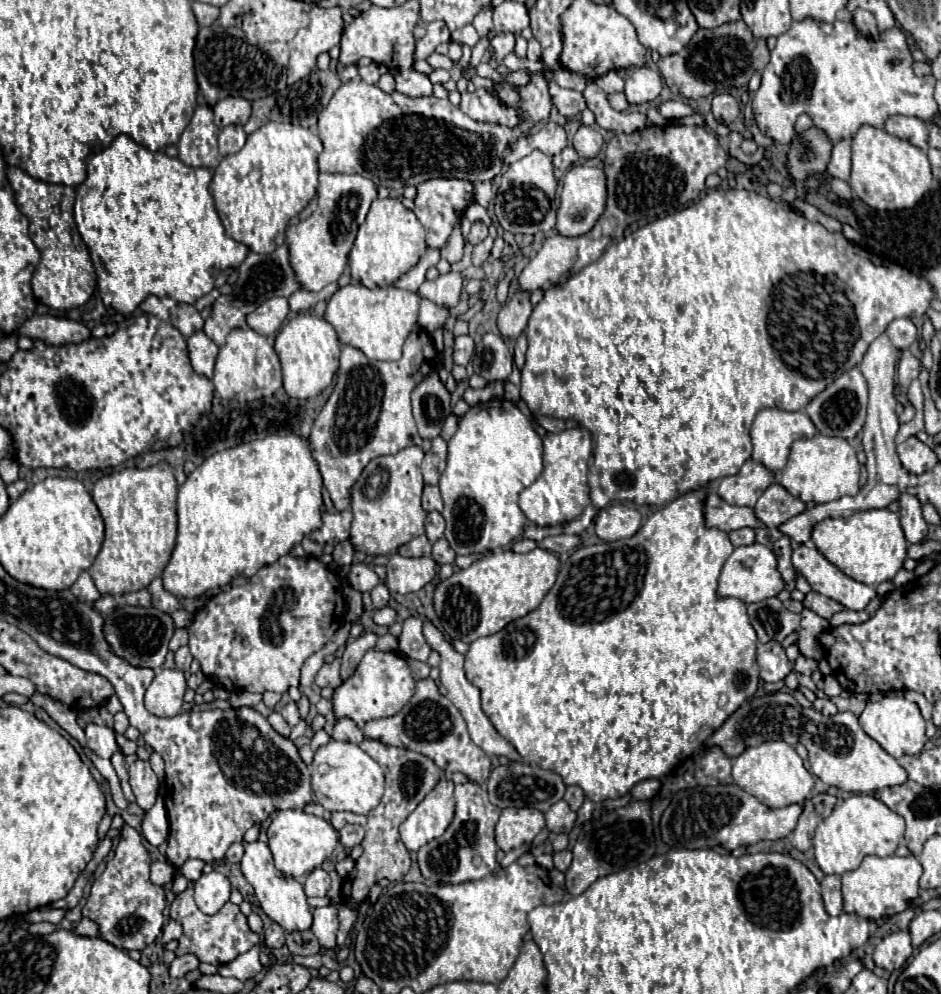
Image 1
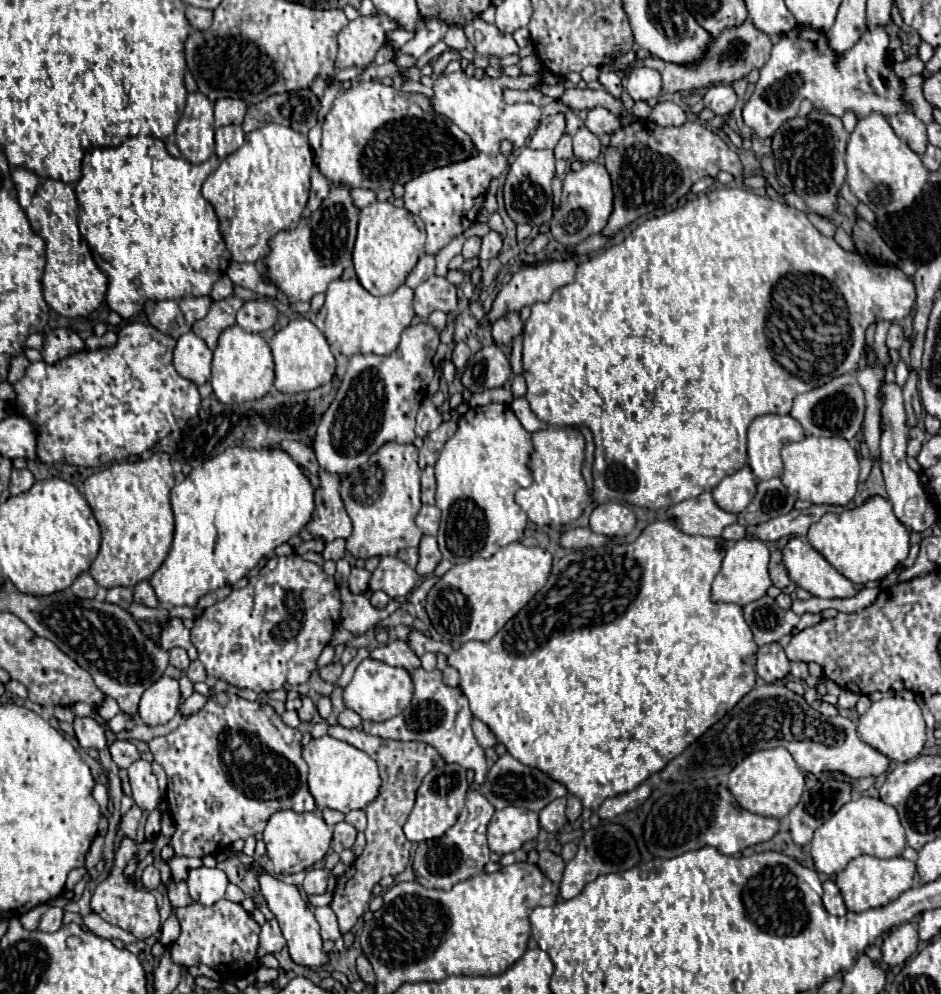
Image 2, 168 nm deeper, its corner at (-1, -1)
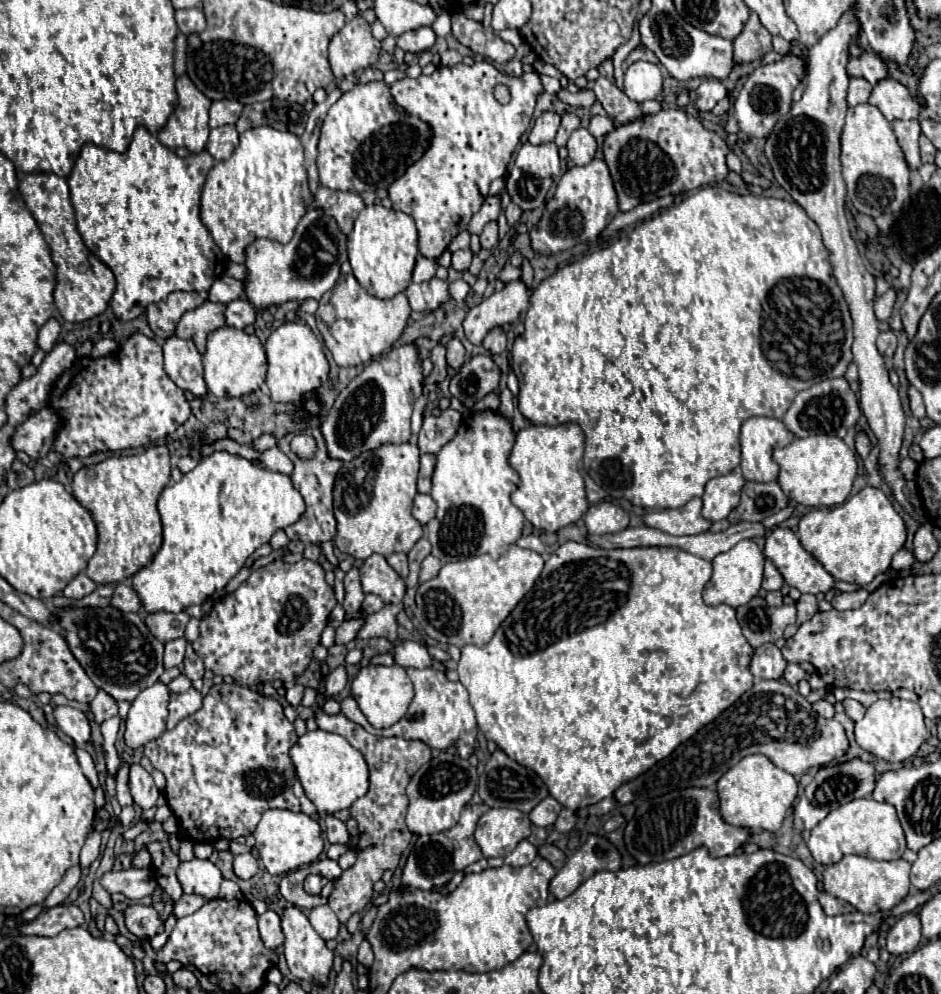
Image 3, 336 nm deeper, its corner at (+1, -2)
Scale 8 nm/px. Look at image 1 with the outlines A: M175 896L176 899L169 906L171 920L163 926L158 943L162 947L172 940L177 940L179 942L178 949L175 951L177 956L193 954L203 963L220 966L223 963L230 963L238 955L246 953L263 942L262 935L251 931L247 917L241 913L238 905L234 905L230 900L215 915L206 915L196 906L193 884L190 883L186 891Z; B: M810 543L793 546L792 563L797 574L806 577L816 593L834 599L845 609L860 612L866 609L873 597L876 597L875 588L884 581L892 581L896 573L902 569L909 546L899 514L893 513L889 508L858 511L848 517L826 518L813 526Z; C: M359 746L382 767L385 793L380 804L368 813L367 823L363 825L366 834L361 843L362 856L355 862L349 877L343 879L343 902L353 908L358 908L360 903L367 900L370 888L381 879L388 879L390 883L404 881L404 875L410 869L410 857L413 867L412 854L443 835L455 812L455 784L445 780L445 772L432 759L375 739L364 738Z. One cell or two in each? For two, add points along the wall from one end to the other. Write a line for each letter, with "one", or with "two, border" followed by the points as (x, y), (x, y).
A: two, border (171, 919), (176, 920), (183, 931), (177, 940)
B: two, border (810, 544), (814, 545), (845, 574), (859, 582), (870, 584), (874, 588)
C: two, border (444, 780), (441, 780), (399, 825), (398, 834), (401, 842), (412, 853)

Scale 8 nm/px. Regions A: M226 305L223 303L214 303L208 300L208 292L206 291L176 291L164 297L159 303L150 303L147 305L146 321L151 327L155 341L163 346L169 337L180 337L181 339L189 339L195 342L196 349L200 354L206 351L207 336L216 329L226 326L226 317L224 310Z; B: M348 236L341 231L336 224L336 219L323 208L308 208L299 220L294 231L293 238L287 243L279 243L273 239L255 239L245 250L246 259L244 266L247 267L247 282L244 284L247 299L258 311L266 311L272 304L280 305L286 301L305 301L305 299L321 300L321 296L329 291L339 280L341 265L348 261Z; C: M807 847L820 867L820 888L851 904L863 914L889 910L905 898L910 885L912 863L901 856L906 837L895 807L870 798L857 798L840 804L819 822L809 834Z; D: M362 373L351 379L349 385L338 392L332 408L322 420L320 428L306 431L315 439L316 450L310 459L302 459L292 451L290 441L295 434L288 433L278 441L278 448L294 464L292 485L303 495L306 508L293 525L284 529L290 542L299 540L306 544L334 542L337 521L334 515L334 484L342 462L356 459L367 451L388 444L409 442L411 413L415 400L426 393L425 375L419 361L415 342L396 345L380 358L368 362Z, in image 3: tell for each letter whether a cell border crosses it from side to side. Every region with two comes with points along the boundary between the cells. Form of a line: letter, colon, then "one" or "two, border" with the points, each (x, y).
A: two, border (207, 300), (199, 306), (188, 310), (180, 317), (175, 326), (175, 335)
B: one
C: two, border (901, 859), (882, 860), (858, 854), (845, 854), (839, 860), (821, 867)
D: two, border (320, 428), (326, 453), (331, 458), (336, 458), (341, 462)

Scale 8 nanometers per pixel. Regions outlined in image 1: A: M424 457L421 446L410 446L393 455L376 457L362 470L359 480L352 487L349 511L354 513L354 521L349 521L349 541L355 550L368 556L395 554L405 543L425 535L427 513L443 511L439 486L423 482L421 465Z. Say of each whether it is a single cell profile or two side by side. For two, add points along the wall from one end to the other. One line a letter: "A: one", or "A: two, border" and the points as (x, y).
A: two, border (425, 485), (422, 488), (420, 504), (426, 513)

